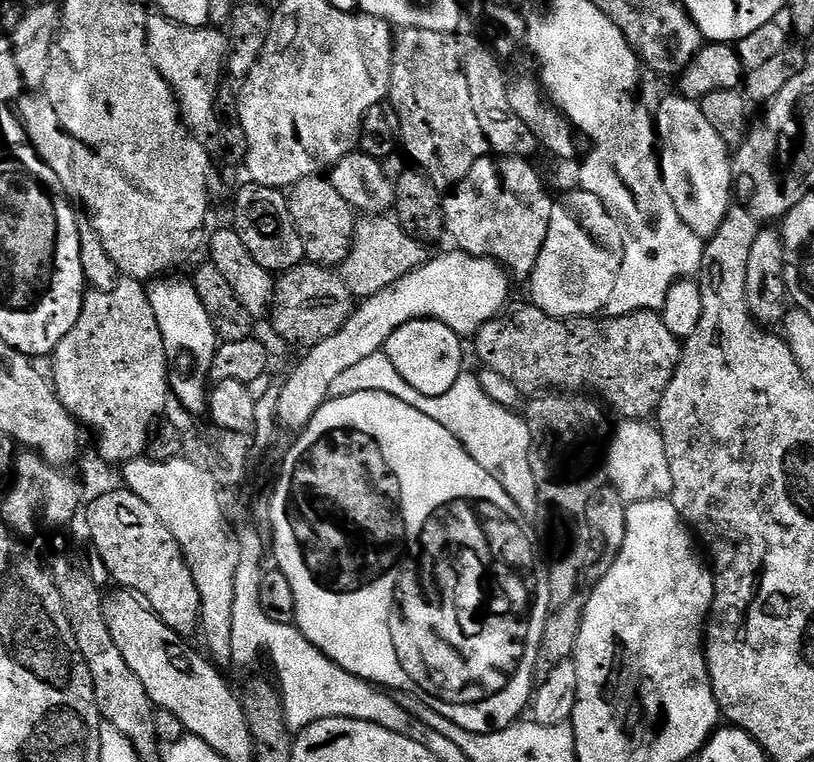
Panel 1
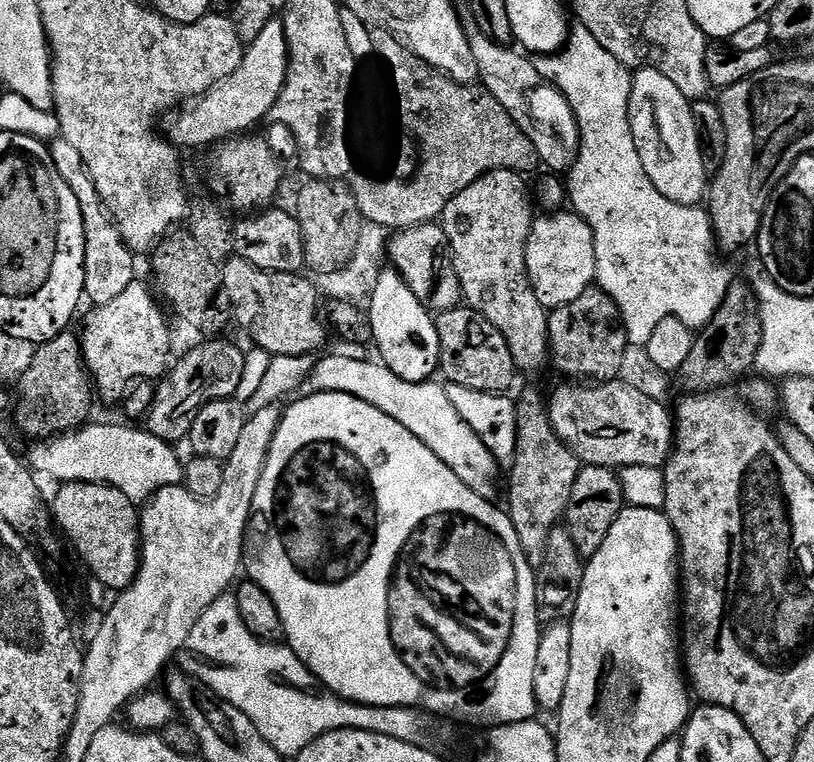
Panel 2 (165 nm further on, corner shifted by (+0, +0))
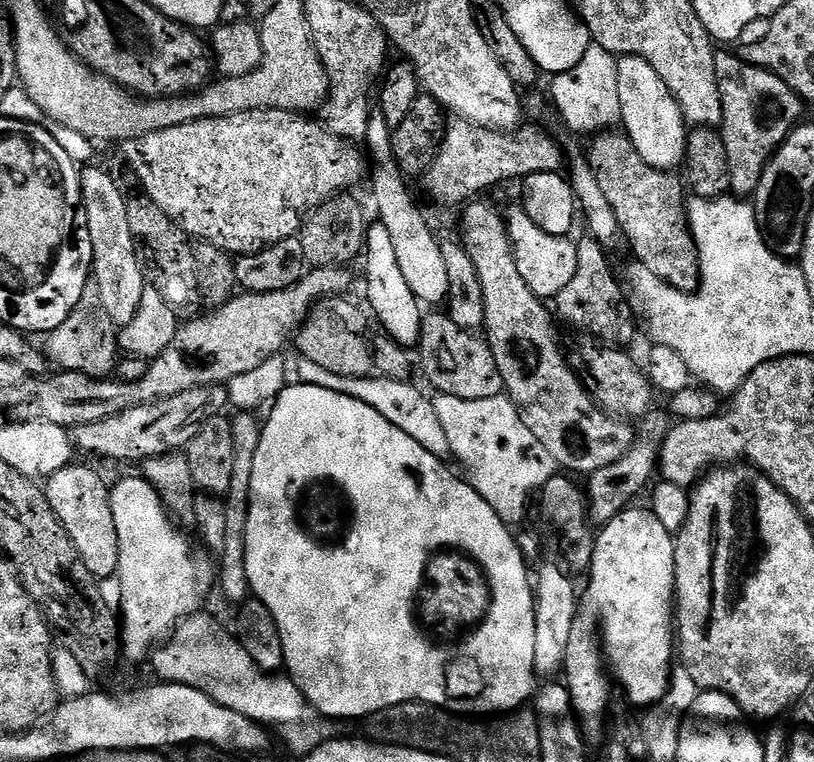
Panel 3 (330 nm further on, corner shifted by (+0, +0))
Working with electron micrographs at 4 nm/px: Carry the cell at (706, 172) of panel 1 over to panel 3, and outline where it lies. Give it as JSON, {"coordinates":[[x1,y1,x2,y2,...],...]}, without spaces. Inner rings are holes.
{"coordinates":[[622,56,617,59,617,66,620,124,625,135,648,166,667,172,679,169,684,162,688,124,677,100,645,59]]}

